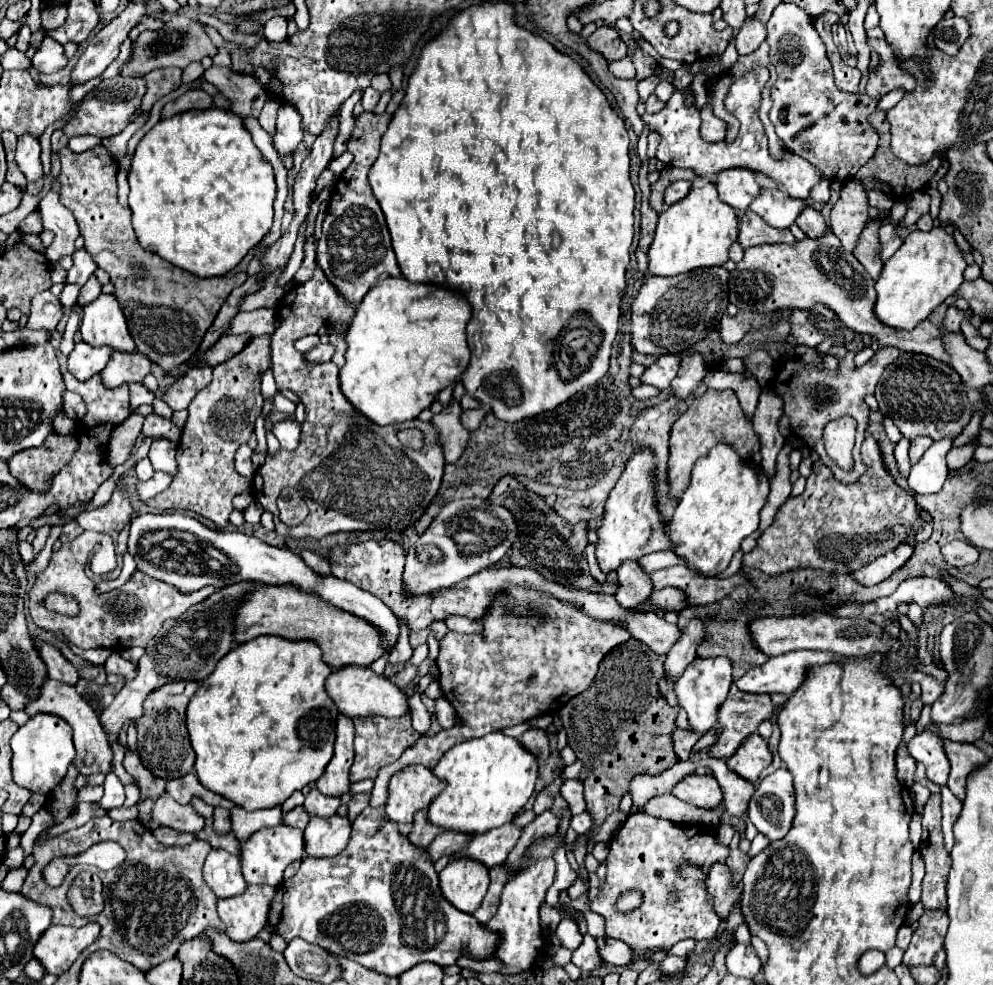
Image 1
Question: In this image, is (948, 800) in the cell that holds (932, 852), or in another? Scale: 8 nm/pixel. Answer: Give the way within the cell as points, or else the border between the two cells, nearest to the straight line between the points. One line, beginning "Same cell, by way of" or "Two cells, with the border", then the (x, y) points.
Two cells, with the border (940, 794), (941, 808), (943, 813), (942, 827), (944, 834), (944, 847), (946, 848), (946, 851), (950, 853)

